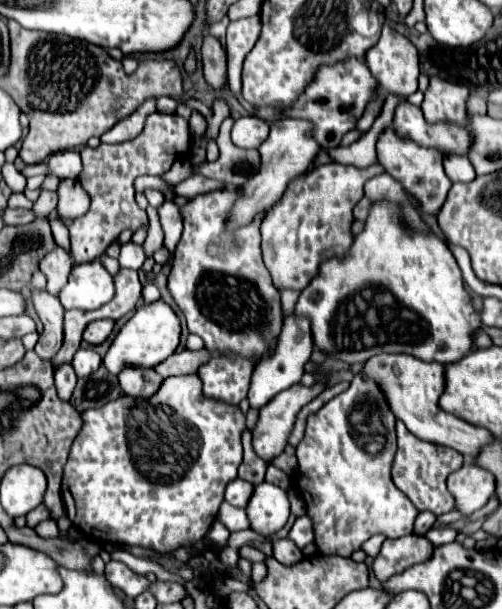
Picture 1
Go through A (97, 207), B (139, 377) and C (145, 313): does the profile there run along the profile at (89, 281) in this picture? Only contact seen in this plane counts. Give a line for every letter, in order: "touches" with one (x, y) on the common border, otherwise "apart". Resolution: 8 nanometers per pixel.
A: touches (85, 262)
B: apart
C: apart

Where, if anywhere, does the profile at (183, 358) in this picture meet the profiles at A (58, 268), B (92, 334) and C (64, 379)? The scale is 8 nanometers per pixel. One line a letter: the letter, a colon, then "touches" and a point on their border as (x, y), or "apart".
A: apart
B: apart
C: apart

